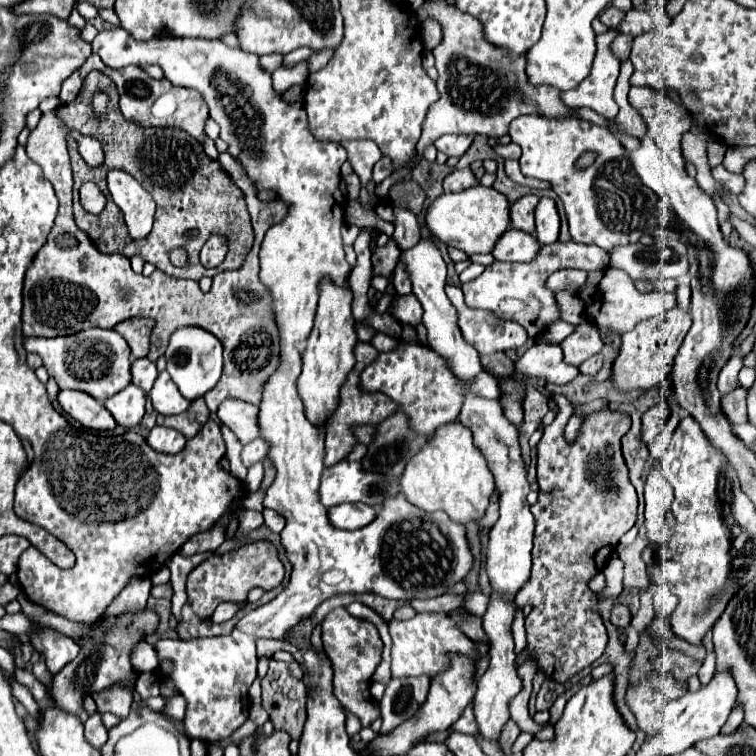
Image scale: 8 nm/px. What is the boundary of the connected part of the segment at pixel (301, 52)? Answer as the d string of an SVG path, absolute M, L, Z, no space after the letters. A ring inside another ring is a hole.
M303 47L303 49L295 49L295 51L291 51L291 53L287 53L285 59L283 59L283 67L293 67L293 65L305 61L311 53L313 53L313 51L311 51L311 49L305 49L305 47Z

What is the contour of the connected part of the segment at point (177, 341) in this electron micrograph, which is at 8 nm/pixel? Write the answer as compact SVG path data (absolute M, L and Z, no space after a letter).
M183 327L183 329L177 329L177 333L173 333L169 347L165 351L167 371L173 379L173 383L179 387L179 393L183 397L187 397L187 401L203 397L207 391L211 391L217 385L217 381L221 377L221 367L223 367L221 351L223 351L223 347L221 347L219 339L205 329Z

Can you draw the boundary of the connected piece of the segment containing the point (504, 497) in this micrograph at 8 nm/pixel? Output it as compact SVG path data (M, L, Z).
M467 393L461 405L461 413L457 417L471 433L473 443L481 451L487 461L489 471L495 477L495 491L499 495L499 513L501 517L491 529L489 545L487 545L487 573L493 587L489 609L483 617L483 627L491 639L489 655L491 663L485 675L477 683L477 693L473 699L477 731L487 741L497 741L505 723L511 719L509 715L509 701L521 691L521 679L515 671L515 651L513 651L513 633L511 623L515 615L515 593L523 587L529 579L531 569L531 547L533 547L533 513L529 511L529 481L527 481L527 467L521 457L519 449L519 431L517 427L503 415L501 403L497 399L483 399L475 393Z

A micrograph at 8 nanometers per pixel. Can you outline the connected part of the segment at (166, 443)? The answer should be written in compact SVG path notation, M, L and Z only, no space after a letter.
M153 427L149 437L147 437L147 443L149 447L153 447L155 451L161 451L161 453L179 453L183 447L185 447L185 437L181 437L179 431L175 429L169 429L169 427Z

